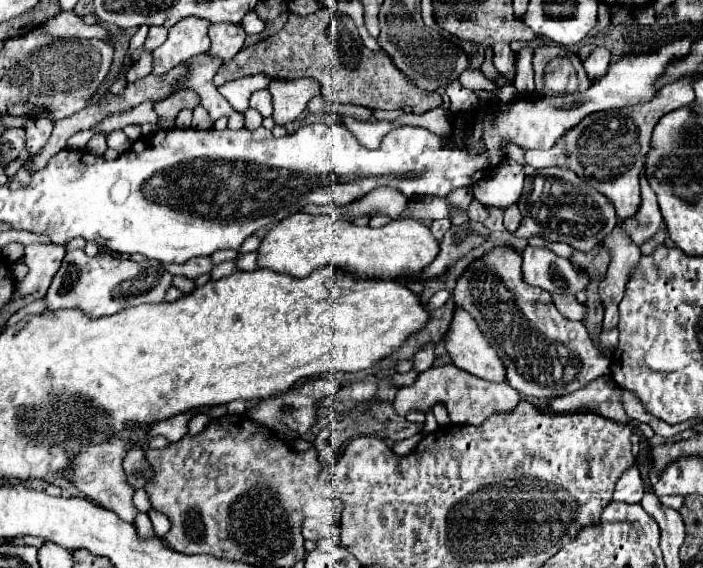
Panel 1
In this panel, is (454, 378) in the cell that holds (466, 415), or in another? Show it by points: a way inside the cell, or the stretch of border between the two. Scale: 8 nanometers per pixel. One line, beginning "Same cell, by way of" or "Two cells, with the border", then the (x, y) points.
Same cell, by way of (465, 404)

